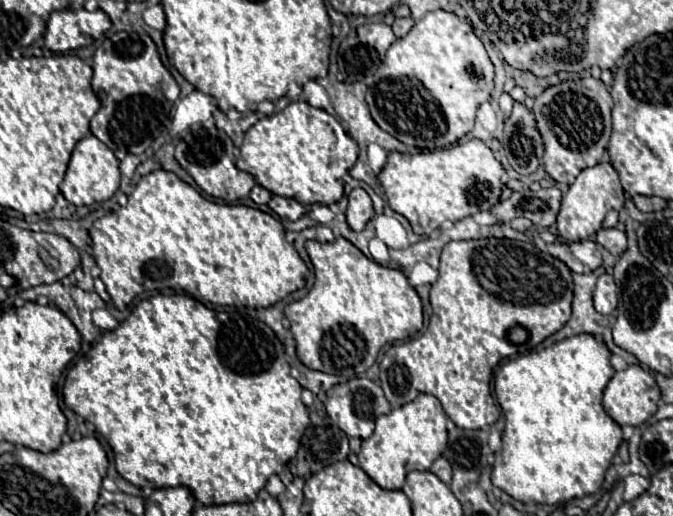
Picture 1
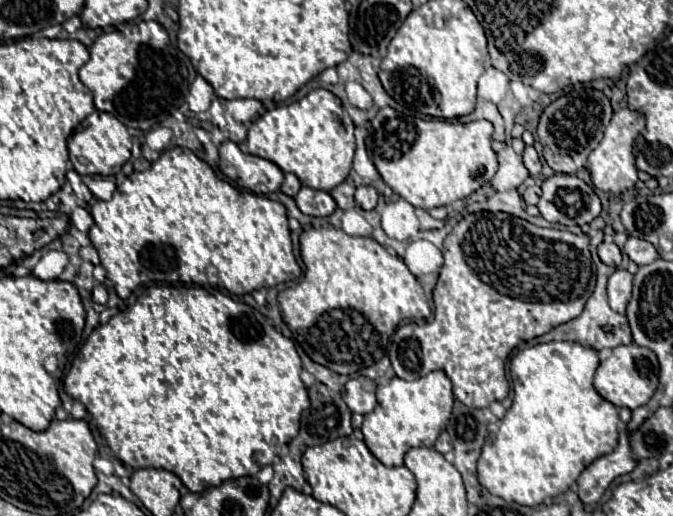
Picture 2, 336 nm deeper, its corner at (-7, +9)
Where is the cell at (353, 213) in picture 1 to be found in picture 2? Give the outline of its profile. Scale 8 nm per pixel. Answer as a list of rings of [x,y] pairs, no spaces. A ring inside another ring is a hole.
[[[360,186],[356,188],[356,204],[362,208],[362,210],[372,210],[378,202],[378,192],[374,186]]]

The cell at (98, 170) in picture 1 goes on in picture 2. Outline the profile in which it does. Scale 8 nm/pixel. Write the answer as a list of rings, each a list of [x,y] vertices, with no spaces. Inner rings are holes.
[[[94,112],[82,124],[76,126],[68,138],[68,152],[74,170],[82,176],[114,176],[130,160],[130,134],[126,126],[108,112]]]

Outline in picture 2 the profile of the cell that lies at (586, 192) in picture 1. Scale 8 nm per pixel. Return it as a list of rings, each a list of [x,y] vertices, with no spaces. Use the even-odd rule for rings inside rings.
[[[624,108],[612,116],[612,120],[604,132],[604,140],[598,144],[596,150],[590,152],[588,162],[586,162],[594,188],[598,188],[602,192],[610,192],[610,194],[624,194],[634,188],[634,184],[638,182],[638,170],[634,166],[632,144],[634,144],[636,136],[640,134],[640,128],[644,128],[644,118],[640,112],[632,112],[632,110]]]

